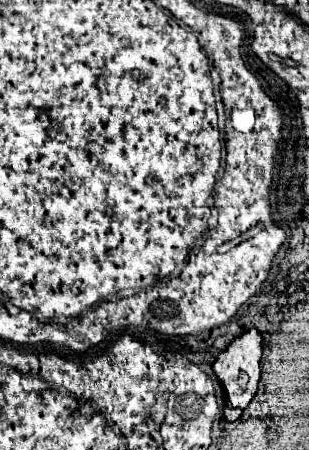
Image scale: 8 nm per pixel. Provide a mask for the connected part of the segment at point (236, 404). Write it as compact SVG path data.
M249 329L247 333L237 337L213 363L213 373L225 389L225 409L223 409L225 421L237 421L241 417L243 409L251 403L251 399L257 393L257 383L259 383L259 375L261 375L259 361L261 361L261 353L263 353L261 343L263 343L261 333L257 329Z

